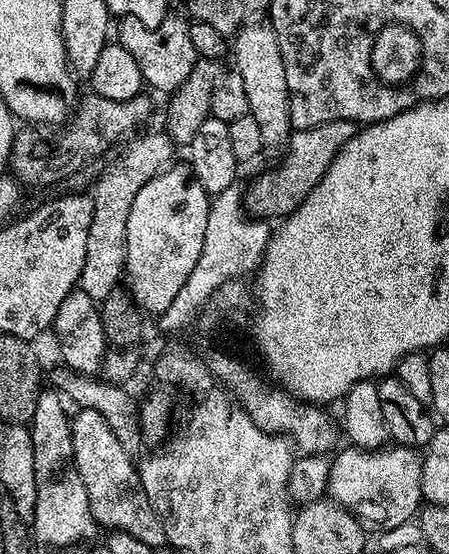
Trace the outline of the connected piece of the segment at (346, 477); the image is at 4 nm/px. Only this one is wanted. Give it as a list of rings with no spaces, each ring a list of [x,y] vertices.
[[[385,447],[379,451],[347,448],[341,448],[331,458],[327,496],[369,526],[372,524],[380,529],[396,529],[406,524],[411,517],[413,520],[424,496],[421,454],[415,449],[403,447]]]

